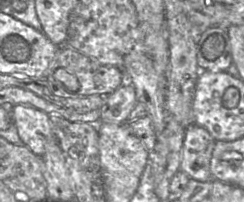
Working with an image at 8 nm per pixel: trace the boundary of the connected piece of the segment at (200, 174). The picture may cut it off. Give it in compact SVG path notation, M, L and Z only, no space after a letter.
M191 124L185 128L185 135L181 154L180 171L189 175L190 179L211 182L210 161L216 140L203 127Z

